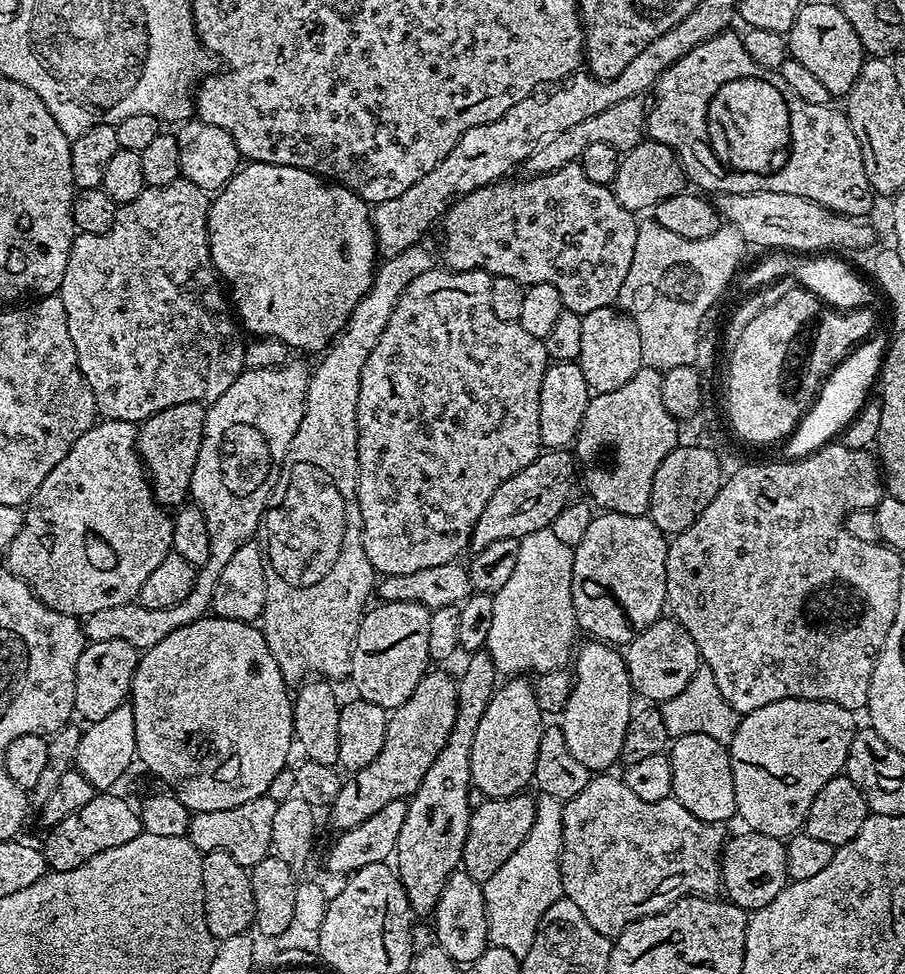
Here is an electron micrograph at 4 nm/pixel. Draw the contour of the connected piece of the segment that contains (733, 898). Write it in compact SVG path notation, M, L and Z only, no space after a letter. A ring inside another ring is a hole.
M744 830L741 836L727 841L722 849L720 863L722 892L731 903L749 913L757 912L762 906L770 906L778 894L789 884L786 864L786 844L781 837Z

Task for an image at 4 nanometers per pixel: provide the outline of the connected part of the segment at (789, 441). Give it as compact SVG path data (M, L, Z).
M873 334L866 340L861 340L839 364L833 368L827 380L820 385L820 391L812 405L808 407L804 417L792 432L791 436L783 441L783 455L790 460L801 460L811 452L817 452L825 444L831 444L843 433L844 428L858 414L865 400L869 399L871 390L877 383L880 375L880 365L884 363L886 340L879 334Z

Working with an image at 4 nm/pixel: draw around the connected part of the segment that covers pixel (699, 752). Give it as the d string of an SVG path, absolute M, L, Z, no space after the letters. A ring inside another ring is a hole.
M706 734L677 736L670 744L670 759L674 774L672 796L679 804L686 806L694 818L720 826L725 823L723 820L737 815L732 758L725 745Z

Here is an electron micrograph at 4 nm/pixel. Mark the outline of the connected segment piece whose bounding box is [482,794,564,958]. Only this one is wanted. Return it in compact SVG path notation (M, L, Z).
M543 794L537 795L535 801L536 817L530 834L522 846L506 858L502 870L482 885L488 915L489 945L510 950L510 954L521 958L530 946L534 946L534 938L546 910L550 910L550 906L554 906L554 902L562 896L560 855L564 845L564 804L558 798Z

